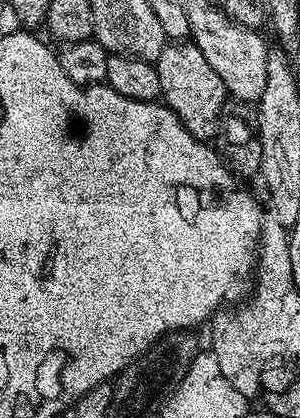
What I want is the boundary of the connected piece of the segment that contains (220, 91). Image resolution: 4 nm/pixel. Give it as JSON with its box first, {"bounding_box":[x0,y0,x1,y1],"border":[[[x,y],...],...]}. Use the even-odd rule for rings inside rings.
{"bounding_box":[156,42,228,141],"border":[[[170,42],[156,61],[160,78],[160,100],[176,114],[178,121],[198,140],[213,141],[218,134],[218,122],[227,107],[228,93],[220,74],[208,66],[204,54],[192,42]]]}

